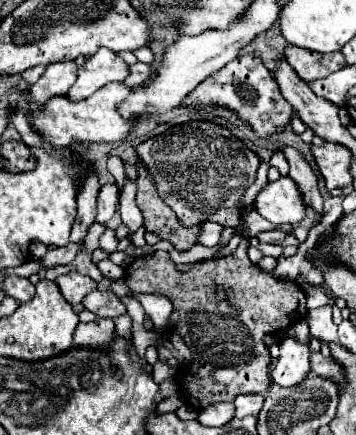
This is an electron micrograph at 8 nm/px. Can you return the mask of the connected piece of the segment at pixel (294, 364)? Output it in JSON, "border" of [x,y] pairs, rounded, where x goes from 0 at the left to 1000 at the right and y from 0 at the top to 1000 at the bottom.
{"border":[[[862,759],[840,763],[840,782],[795,777],[784,791],[784,823],[761,855],[778,887],[812,892],[857,869],[868,851],[868,772]]]}

